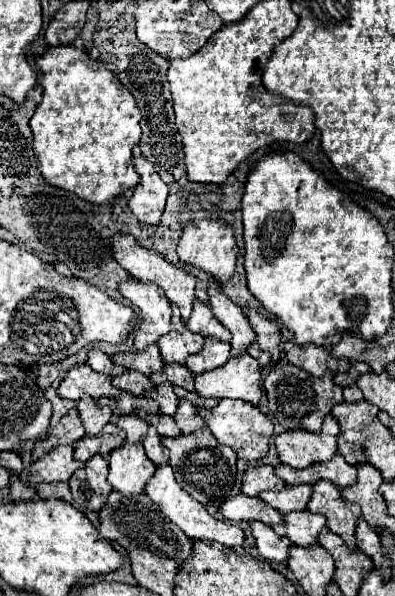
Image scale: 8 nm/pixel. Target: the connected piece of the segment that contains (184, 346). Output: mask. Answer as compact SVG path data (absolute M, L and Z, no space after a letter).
M174 303L170 307L172 307L172 327L164 337L160 337L158 347L160 347L164 363L184 363L188 355L196 353L202 347L204 337L200 337L198 333L192 333L186 327Z

